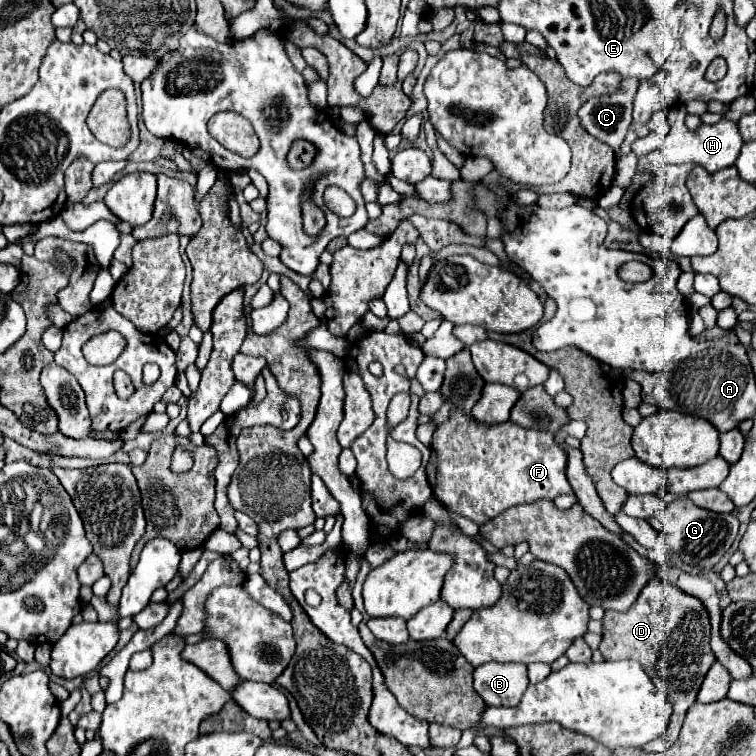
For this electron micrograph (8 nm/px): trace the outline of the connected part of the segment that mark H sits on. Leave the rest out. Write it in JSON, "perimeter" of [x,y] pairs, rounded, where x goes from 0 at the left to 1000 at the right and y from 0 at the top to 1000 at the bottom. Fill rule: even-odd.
{"perimeter":[[[902,139],[884,147],[886,176],[881,179],[881,187],[878,187],[878,194],[876,194],[881,216],[915,213],[921,218],[929,218],[939,229],[971,218],[971,213],[979,205],[979,197],[984,192],[984,187],[981,187],[981,181],[976,176],[976,165],[971,160],[952,157],[947,165],[926,165],[921,173],[913,173],[905,165],[905,155],[907,155],[907,144]]]}

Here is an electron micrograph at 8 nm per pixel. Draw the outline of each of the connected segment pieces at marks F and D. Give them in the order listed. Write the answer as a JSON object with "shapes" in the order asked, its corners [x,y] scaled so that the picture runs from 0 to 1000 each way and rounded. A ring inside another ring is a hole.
{"shapes":[[[[598,541],[590,562],[585,562],[585,567],[577,567],[563,628],[574,655],[590,673],[627,687],[632,694],[659,684],[659,679],[675,671],[706,665],[712,660],[730,663],[735,660],[735,655],[757,652],[754,639],[749,636],[749,599],[738,591],[730,573],[685,565],[677,557],[653,565],[635,562],[624,552],[614,549],[608,541]]],[[[865,763],[865,766],[860,766],[857,771],[854,771],[854,776],[849,779],[849,784],[844,787],[844,792],[841,792],[841,798],[831,806],[831,808],[825,808],[825,811],[817,811],[817,808],[802,808],[802,813],[799,813],[799,840],[796,840],[796,853],[794,853],[794,861],[796,861],[796,866],[799,866],[799,872],[804,872],[804,874],[817,874],[817,872],[839,872],[839,874],[844,874],[847,880],[849,880],[849,885],[854,888],[854,893],[862,898],[862,903],[865,903],[865,917],[870,919],[870,922],[881,922],[881,925],[886,925],[886,930],[889,930],[889,948],[886,948],[886,959],[881,962],[881,967],[873,972],[873,975],[868,975],[868,978],[862,978],[860,983],[854,983],[852,988],[836,988],[836,989],[849,989],[857,995],[874,995],[877,992],[885,991],[894,978],[897,978],[897,970],[899,970],[899,962],[902,962],[902,954],[905,954],[905,948],[907,948],[907,940],[913,938],[913,933],[915,930],[921,930],[921,922],[923,922],[923,914],[926,914],[926,909],[929,909],[929,901],[931,901],[931,896],[934,896],[934,890],[937,890],[937,885],[942,882],[942,877],[947,874],[947,866],[944,866],[944,861],[942,861],[942,856],[939,856],[939,832],[942,832],[942,827],[939,827],[939,813],[937,813],[937,806],[931,803],[931,798],[926,795],[926,792],[921,792],[921,790],[915,790],[915,787],[910,787],[910,784],[905,784],[902,779],[897,779],[897,776],[892,776],[892,774],[886,774],[886,771],[878,771],[876,766],[870,766],[870,763]]]]}

